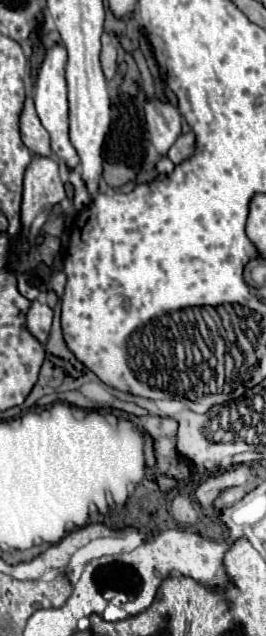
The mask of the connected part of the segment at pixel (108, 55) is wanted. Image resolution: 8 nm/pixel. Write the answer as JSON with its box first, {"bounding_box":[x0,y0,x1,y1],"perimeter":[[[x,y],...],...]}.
{"bounding_box":[100,33,116,81],"perimeter":[[[108,33],[102,35],[102,53],[100,53],[100,63],[102,63],[102,71],[106,75],[106,79],[110,81],[116,73],[116,47],[110,39]]]}

